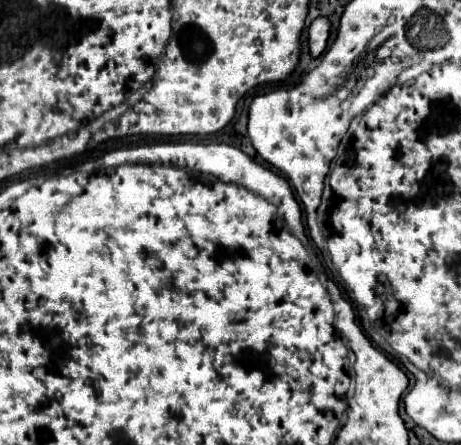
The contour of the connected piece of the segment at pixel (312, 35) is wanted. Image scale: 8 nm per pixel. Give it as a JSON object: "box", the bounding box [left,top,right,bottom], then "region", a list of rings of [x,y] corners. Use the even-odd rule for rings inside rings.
{"box":[307,16,329,58],"region":[[[323,16],[321,18],[315,18],[313,24],[309,26],[307,30],[307,42],[309,42],[309,54],[313,58],[317,58],[325,46],[327,46],[327,38],[329,38],[329,20],[325,20]]]}

